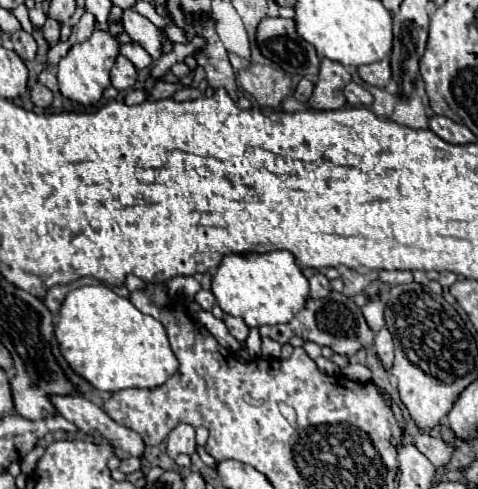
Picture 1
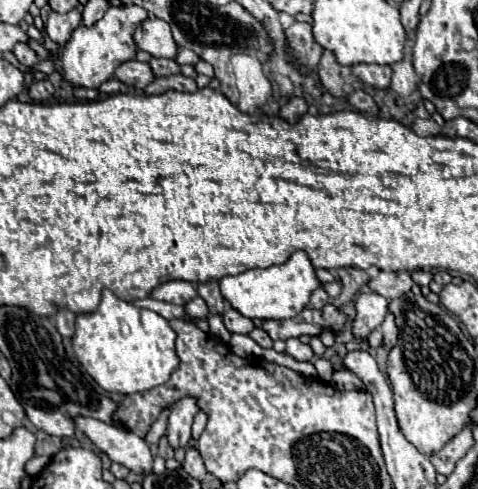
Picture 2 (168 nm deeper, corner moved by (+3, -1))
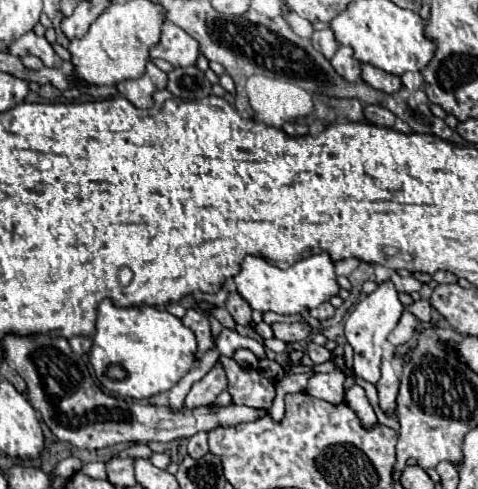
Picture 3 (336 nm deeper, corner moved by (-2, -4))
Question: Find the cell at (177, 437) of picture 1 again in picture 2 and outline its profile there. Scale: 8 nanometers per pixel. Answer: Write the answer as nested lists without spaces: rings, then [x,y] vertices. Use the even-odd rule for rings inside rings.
[[[183,398],[173,406],[173,410],[169,414],[169,422],[167,422],[167,440],[173,450],[185,448],[189,444],[191,424],[193,424],[193,416],[197,412],[199,412],[199,408],[193,398]]]

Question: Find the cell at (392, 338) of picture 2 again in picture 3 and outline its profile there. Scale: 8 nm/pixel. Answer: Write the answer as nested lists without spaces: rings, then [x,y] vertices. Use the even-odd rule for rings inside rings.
[[[404,311],[400,323],[398,323],[396,329],[388,335],[388,341],[390,341],[392,345],[404,345],[406,341],[412,339],[412,335],[414,335],[416,329],[418,329],[418,325],[420,325],[418,317],[412,315],[410,311]]]

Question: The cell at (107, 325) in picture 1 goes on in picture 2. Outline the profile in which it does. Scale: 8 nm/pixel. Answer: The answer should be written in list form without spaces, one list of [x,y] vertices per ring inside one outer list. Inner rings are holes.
[[[107,288],[103,290],[101,304],[95,312],[77,314],[71,342],[85,372],[107,392],[135,394],[151,390],[165,384],[179,366],[175,354],[175,332],[169,322],[151,310],[131,306]]]

